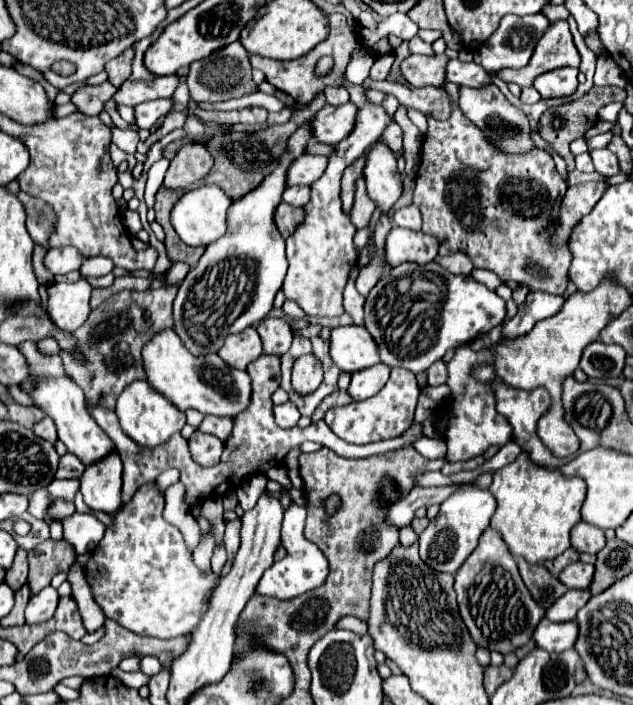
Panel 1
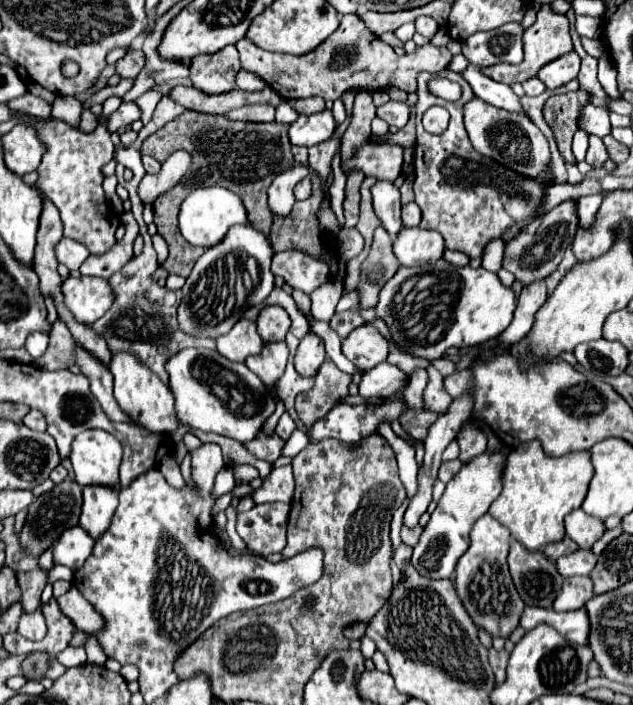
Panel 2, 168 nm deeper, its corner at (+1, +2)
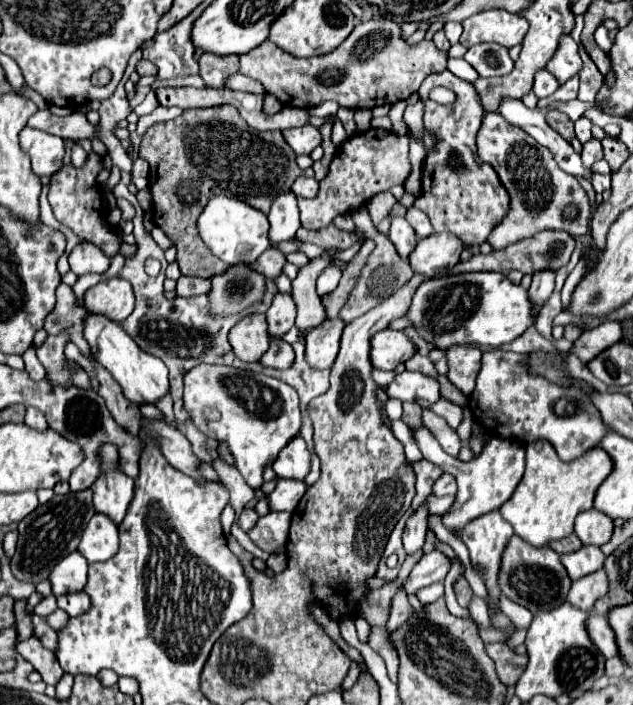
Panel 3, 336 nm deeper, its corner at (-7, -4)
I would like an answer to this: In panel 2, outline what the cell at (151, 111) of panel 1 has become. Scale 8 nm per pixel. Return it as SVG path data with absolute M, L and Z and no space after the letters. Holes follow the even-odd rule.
M122 103L114 113L112 113L112 117L110 117L110 121L108 121L108 129L114 133L116 129L120 129L120 127L126 127L126 125L130 125L130 123L134 123L134 121L138 121L142 117L142 111L140 111L140 107L136 105L136 103Z

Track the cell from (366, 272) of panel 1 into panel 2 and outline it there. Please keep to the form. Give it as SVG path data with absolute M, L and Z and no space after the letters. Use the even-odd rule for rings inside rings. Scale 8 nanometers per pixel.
M352 289L352 291L348 291L346 295L342 295L342 299L340 299L340 303L338 303L338 311L346 311L346 309L356 309L358 301L360 301L358 289Z

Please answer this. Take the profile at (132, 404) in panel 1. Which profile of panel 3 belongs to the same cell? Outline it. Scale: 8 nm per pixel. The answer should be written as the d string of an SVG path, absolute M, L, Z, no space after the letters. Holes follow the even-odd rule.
M86 313L84 317L84 329L82 329L84 339L90 345L90 357L100 363L106 371L110 371L110 375L120 383L120 387L124 389L124 395L132 401L132 403L156 403L160 397L164 397L168 393L168 371L166 365L142 351L134 339L122 329L120 323L110 321L104 315L94 315L94 313Z

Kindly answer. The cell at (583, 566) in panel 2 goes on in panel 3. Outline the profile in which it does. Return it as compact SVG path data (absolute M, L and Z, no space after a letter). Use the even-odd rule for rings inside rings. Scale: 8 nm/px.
M586 545L574 553L566 553L560 557L562 565L566 567L568 571L568 577L572 581L592 573L592 571L598 571L604 567L604 553L600 551L600 547L592 547L592 545Z

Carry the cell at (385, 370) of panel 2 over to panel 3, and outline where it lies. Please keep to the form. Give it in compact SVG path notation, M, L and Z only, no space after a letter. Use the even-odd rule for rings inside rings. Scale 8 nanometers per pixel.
M404 371L388 385L388 397L400 401L416 401L420 407L430 407L440 399L440 383L434 377Z

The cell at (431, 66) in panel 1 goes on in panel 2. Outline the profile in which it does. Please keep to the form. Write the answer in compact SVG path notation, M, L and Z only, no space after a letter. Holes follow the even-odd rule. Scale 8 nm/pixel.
M342 15L340 27L314 51L306 55L280 55L256 47L248 39L236 43L242 67L250 73L262 77L280 97L302 99L302 97L322 97L326 101L336 101L348 89L382 89L386 85L398 85L406 93L416 93L416 79L420 73L440 73L450 61L452 53L446 47L422 45L414 53L398 55L390 45L380 41L356 15Z

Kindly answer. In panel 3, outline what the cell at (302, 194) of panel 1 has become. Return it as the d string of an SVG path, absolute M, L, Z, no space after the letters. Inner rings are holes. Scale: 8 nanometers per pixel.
M300 175L300 177L294 181L292 191L294 191L296 195L300 195L300 197L306 197L306 199L308 199L308 197L314 197L314 195L318 193L318 181Z

